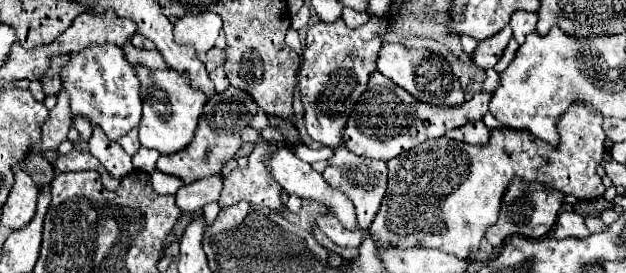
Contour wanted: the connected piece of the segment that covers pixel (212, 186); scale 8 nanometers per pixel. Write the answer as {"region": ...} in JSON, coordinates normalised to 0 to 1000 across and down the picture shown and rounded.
{"region":[[[350,637],[343,652],[318,659],[318,674],[308,667],[305,681],[289,681],[280,711],[280,747],[286,747],[292,777],[312,777],[324,762],[331,740],[347,740],[353,689],[356,689],[356,652]]]}

